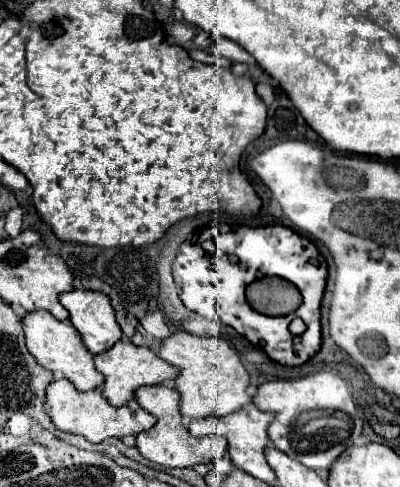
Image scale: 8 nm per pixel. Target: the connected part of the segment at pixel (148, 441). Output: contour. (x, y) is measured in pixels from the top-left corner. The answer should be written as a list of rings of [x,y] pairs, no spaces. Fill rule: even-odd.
[[[165,384],[145,386],[145,388],[137,390],[135,400],[149,414],[153,414],[157,418],[157,424],[151,430],[141,432],[137,436],[137,448],[139,448],[141,456],[151,460],[153,464],[159,464],[159,466],[165,466],[165,468],[191,468],[191,466],[197,466],[197,464],[213,462],[227,452],[227,440],[225,438],[193,438],[189,434],[189,428],[183,424],[183,416],[181,416],[181,410],[179,410],[181,396],[175,388],[169,388]]]

